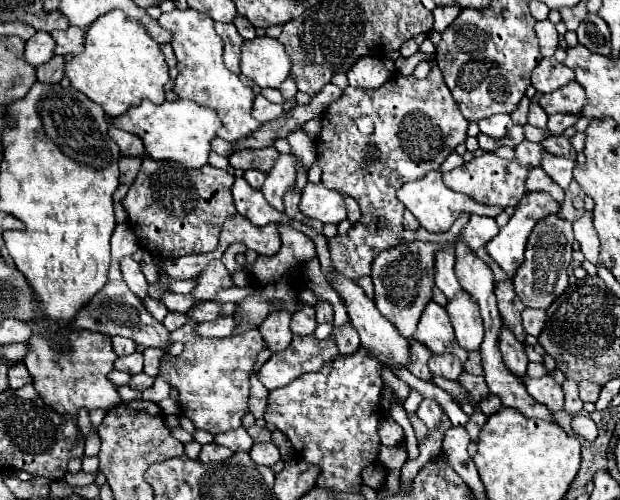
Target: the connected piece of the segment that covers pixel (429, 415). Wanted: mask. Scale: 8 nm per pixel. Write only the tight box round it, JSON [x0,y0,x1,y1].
[416,400,442,428]

